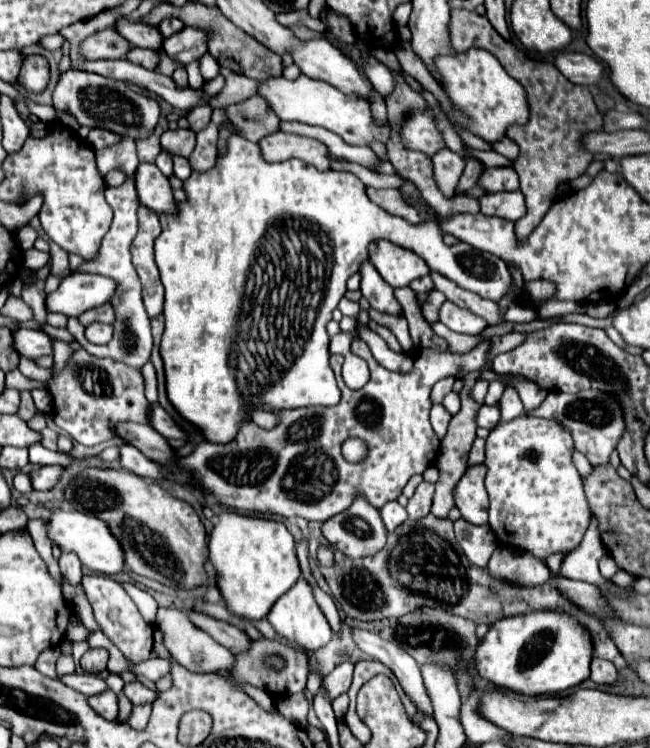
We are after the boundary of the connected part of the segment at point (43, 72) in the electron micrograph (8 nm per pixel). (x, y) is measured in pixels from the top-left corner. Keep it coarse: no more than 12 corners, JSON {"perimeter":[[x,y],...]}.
{"perimeter":[[39,55],[27,57],[19,81],[41,93],[49,83],[49,65]]}

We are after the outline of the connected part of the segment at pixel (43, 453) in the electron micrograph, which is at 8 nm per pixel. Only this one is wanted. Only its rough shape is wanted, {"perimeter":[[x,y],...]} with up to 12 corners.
{"perimeter":[[29,445],[29,461],[35,465],[71,465],[67,453]]}

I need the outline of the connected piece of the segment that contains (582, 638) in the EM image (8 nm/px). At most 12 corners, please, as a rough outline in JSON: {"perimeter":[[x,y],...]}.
{"perimeter":[[559,609],[495,621],[483,679],[523,695],[589,679],[591,633]]}

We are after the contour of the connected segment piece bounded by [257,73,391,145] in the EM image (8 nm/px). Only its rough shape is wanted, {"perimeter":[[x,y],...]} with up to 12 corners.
{"perimeter":[[303,73],[261,81],[281,121],[325,127],[351,145],[387,143],[371,105]]}

